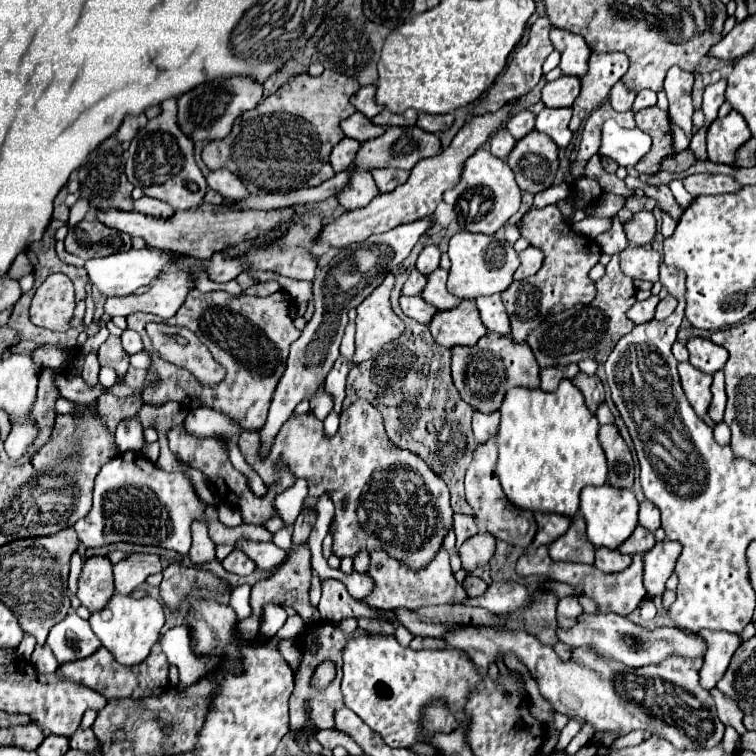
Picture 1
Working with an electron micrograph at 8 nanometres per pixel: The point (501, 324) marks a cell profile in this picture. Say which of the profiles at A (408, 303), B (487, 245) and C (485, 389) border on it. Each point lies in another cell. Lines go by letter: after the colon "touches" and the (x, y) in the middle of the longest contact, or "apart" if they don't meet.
A: apart
B: touches (487, 295)
C: touches (499, 334)

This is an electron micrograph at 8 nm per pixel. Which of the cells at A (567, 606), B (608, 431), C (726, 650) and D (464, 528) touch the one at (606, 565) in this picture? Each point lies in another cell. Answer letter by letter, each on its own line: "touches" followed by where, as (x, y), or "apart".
A: apart
B: apart
C: apart
D: apart

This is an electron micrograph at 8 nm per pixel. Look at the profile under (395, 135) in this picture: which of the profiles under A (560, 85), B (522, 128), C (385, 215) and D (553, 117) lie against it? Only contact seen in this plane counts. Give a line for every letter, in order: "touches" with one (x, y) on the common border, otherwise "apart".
A: apart
B: apart
C: touches (424, 158)
D: apart

